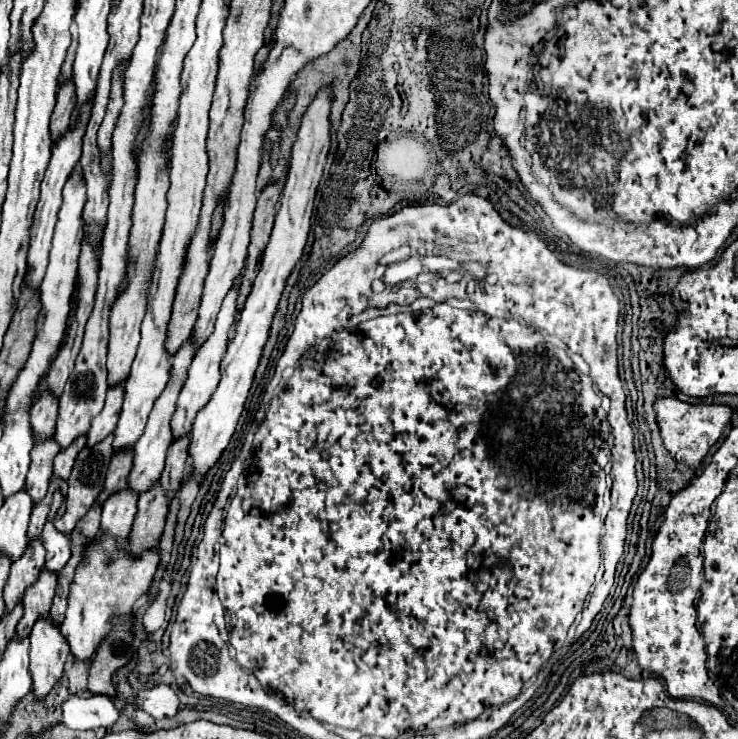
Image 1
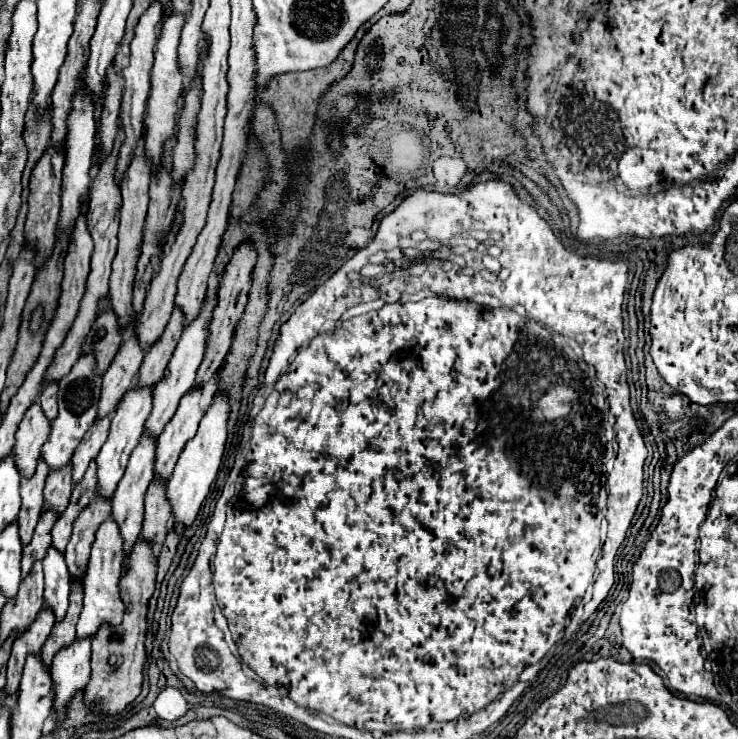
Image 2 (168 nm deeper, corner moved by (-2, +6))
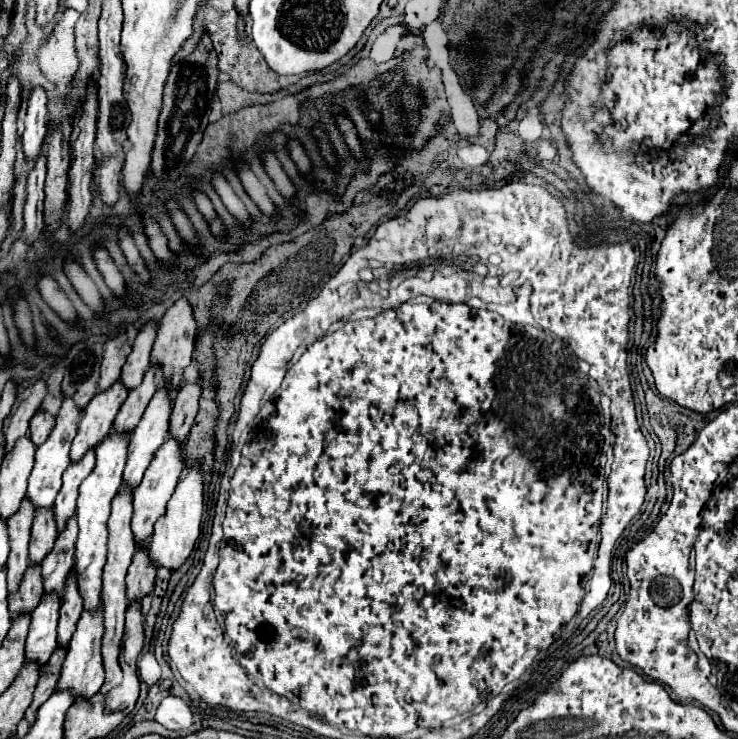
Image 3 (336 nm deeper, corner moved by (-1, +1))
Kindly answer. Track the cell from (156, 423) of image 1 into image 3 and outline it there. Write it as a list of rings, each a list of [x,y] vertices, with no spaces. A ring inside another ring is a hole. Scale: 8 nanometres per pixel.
[[[119,490],[117,496],[113,498],[113,510],[107,522],[109,528],[109,542],[107,542],[107,562],[103,568],[103,626],[105,626],[105,636],[103,636],[103,666],[105,666],[105,682],[101,686],[101,694],[109,694],[119,682],[121,682],[121,668],[117,662],[119,656],[119,646],[123,638],[123,626],[125,626],[125,610],[127,610],[127,598],[125,598],[125,574],[127,566],[133,560],[135,554],[135,542],[131,534],[131,516],[133,516],[133,494],[129,490]]]

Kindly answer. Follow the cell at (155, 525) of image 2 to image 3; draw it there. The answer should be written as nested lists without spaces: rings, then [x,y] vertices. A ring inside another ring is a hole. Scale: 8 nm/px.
[[[139,548],[133,556],[133,564],[129,566],[125,584],[127,584],[127,602],[141,602],[151,590],[155,582],[155,566],[151,566],[147,558],[147,550]]]

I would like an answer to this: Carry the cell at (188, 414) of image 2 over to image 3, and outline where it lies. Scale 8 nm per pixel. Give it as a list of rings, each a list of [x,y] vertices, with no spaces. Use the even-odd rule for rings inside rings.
[[[167,438],[165,444],[159,448],[159,452],[155,454],[151,466],[147,468],[141,484],[135,488],[133,492],[133,518],[131,518],[131,530],[133,530],[133,538],[135,538],[135,546],[137,548],[145,548],[151,534],[153,534],[153,526],[155,522],[165,514],[165,506],[181,478],[181,472],[183,472],[183,460],[181,460],[181,454],[183,454],[183,446],[173,440],[173,438]]]

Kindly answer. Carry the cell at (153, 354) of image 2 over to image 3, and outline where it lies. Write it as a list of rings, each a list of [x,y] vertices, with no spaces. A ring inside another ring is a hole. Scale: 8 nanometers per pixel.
[[[151,366],[141,382],[141,386],[137,386],[135,390],[129,392],[127,400],[123,402],[117,418],[115,418],[115,424],[113,424],[113,430],[117,434],[131,434],[133,428],[137,426],[137,422],[141,420],[149,400],[153,398],[155,390],[161,386],[163,382],[163,374],[159,370],[159,366]]]

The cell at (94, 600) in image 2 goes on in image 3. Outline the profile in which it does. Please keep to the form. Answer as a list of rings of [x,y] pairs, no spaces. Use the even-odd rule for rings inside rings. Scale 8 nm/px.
[[[99,608],[95,614],[83,612],[77,630],[73,634],[73,640],[67,648],[57,690],[71,690],[71,694],[75,694],[77,698],[91,698],[93,694],[99,692],[99,686],[105,680],[105,672],[101,664],[101,638],[103,638],[103,608]]]

